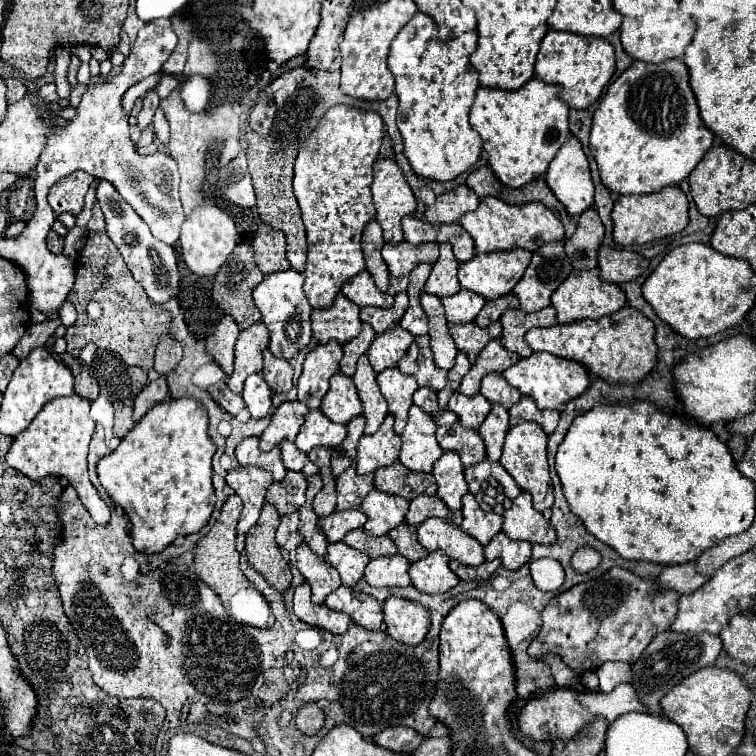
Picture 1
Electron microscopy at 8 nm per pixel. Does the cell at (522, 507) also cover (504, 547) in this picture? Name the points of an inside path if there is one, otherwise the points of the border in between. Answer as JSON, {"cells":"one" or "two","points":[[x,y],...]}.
{"cells":"two","points":[[502,531],[513,540],[524,540],[530,542],[532,545]]}

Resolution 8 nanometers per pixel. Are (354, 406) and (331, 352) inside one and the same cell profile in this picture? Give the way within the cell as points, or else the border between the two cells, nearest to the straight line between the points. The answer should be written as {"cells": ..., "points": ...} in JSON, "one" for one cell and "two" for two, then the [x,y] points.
{"cells":"two","points":[[320,409],[321,402],[323,401],[325,394],[327,394],[327,392],[329,391],[330,379],[338,371],[340,371]]}

